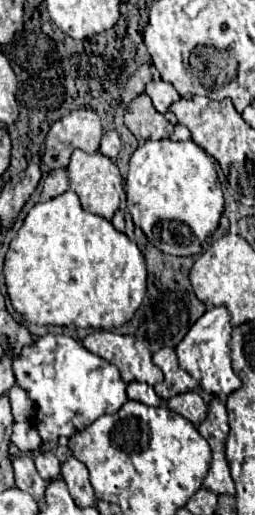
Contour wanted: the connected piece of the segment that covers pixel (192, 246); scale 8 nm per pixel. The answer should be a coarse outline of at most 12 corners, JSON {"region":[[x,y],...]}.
{"region":[[148,139],[130,157],[128,211],[166,255],[220,223],[214,159]]}

